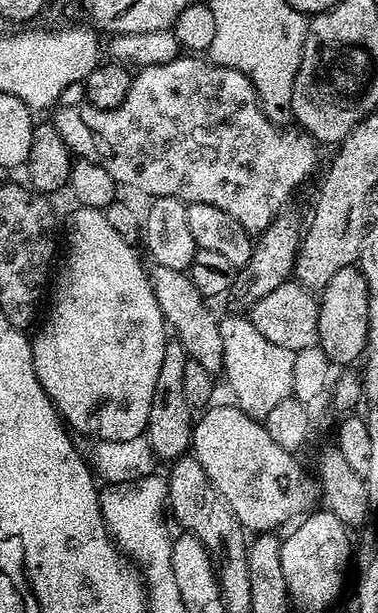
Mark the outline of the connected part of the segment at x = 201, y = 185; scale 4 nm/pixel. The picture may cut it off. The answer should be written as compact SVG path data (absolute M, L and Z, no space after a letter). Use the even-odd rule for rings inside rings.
M179 57L170 64L139 70L131 78L128 93L116 109L100 111L89 105L59 106L53 112L52 124L71 152L87 164L98 165L108 155L114 166L109 168L108 174L115 184L123 183L149 197L172 197L187 205L212 205L232 217L244 230L261 233L276 218L274 210L289 197L290 190L313 169L315 148L306 147L305 138L294 137L288 139L288 151L280 151L278 169L270 167L270 159L266 161L268 167L258 167L262 165L262 161L258 161L262 155L256 155L256 147L250 143L250 99L255 95L254 86L239 71L206 61L201 63L198 59L201 58ZM250 163L254 163L258 177L250 177Z

